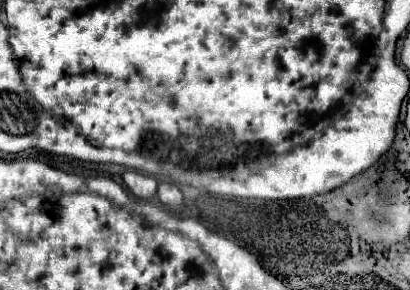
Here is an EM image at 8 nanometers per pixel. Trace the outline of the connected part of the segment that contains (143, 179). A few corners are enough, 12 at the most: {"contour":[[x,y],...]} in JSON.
{"contour":[[128,170],[124,184],[136,198],[150,200],[158,182]]}

